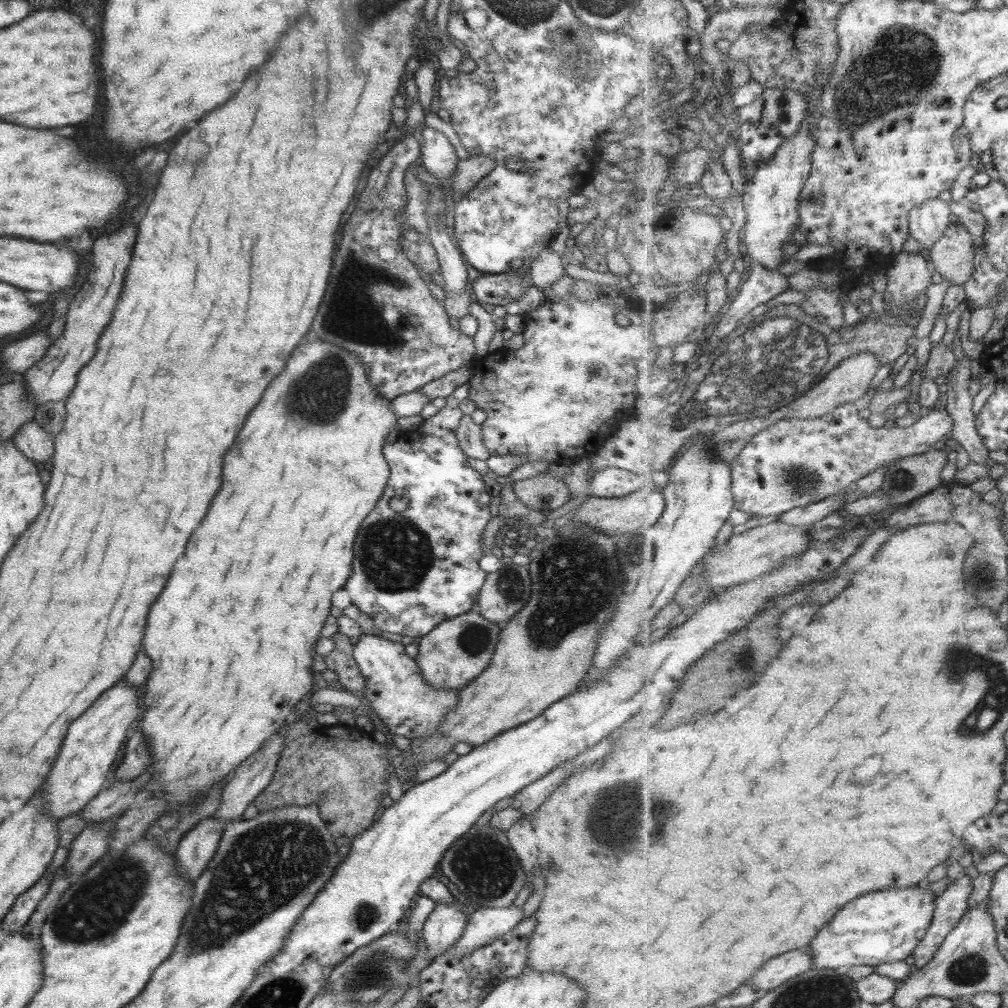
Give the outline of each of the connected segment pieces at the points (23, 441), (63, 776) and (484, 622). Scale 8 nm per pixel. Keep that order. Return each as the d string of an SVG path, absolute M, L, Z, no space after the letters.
M34 420L22 424L11 438L13 446L39 467L47 462L47 458L51 458L53 440Z
M123 679L113 688L105 690L89 710L85 710L67 728L61 752L55 766L43 784L38 795L46 802L46 811L57 820L72 812L81 811L84 806L106 785L111 777L111 768L122 748L129 726L139 717L141 689L128 685Z
M474 611L442 620L436 627L420 637L417 654L413 658L419 672L436 689L459 689L467 682L479 677L491 660L498 640L500 626L490 623L485 617Z

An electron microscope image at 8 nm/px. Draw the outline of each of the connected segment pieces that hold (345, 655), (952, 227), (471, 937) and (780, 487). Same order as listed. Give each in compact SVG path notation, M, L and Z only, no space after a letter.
M339 633L330 637L333 640L333 648L323 658L326 673L333 673L345 691L363 692L364 682L352 657L353 640Z
M950 224L945 234L930 248L930 265L947 281L964 285L975 272L978 239L965 225Z
M513 904L505 908L483 908L468 914L467 924L459 940L453 941L442 954L461 956L477 948L491 944L506 933L509 933L522 921L522 909Z
M847 402L837 406L827 416L811 420L779 420L757 433L741 450L739 458L732 466L732 489L736 500L734 508L747 512L751 516L771 516L783 514L793 508L827 500L831 496L853 488L857 481L869 476L882 466L888 466L899 459L921 456L935 443L943 440L945 434L951 433L955 421L945 410L930 410L915 424L907 427L872 428L867 420L859 414L859 402Z

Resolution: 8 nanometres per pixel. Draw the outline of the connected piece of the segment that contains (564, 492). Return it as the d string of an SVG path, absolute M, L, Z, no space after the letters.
M543 473L514 481L512 491L522 505L544 515L559 508L571 497L563 479L547 477Z

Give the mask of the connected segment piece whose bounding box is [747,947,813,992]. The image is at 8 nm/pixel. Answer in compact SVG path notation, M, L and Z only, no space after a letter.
M810 947L786 952L768 960L752 976L749 982L753 989L773 991L794 976L803 974L813 968Z

